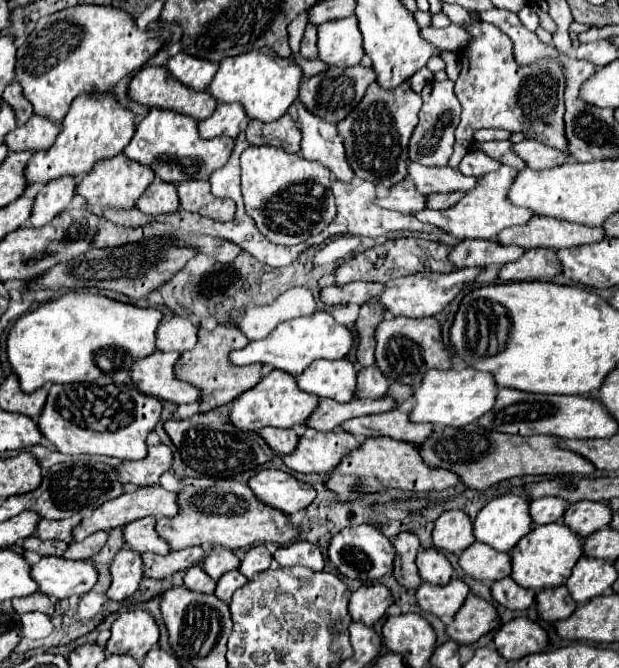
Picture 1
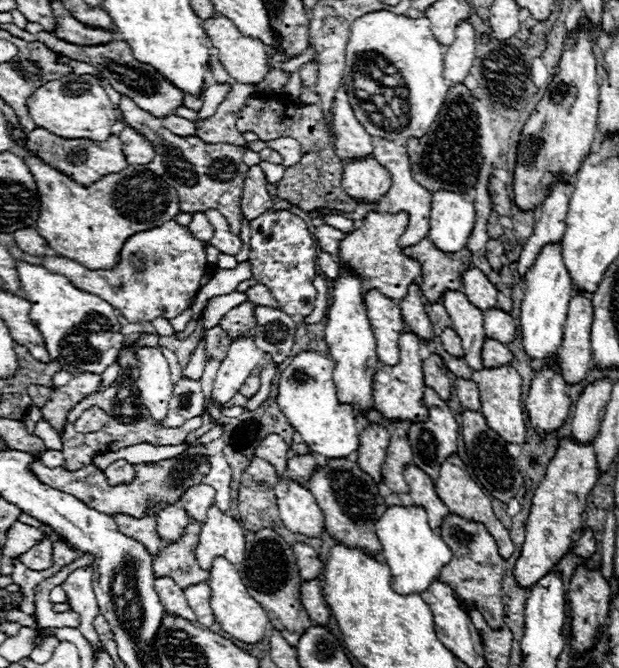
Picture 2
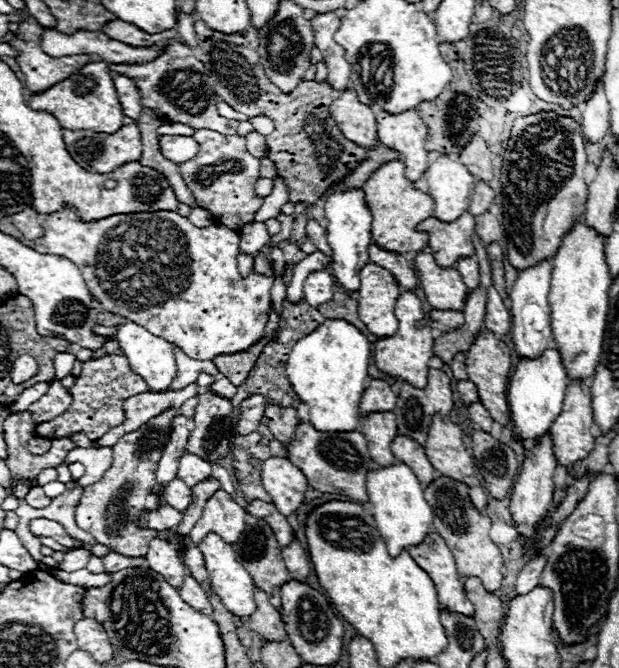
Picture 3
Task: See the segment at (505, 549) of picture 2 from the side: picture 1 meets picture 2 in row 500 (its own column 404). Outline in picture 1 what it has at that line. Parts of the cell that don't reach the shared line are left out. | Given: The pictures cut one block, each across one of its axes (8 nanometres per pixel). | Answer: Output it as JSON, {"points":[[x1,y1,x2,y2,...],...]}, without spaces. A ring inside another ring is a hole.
{"points":[[366,438,356,450,350,450,342,462,328,474,324,486,332,490,336,502,354,502,358,500,358,492,374,494,388,488,400,488,410,492,432,492,446,490,458,482,456,474,448,470,432,470,420,462,418,446,408,442,392,442,392,438]]}

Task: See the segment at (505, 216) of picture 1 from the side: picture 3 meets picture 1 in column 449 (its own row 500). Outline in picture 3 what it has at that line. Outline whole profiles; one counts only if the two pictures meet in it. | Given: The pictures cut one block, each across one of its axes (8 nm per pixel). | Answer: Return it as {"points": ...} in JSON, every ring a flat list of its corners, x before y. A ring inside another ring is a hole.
{"points":[[218,490,206,502,202,518,190,532,190,540,198,546,206,534,214,532,222,536,222,540,226,540,228,544,234,544,234,540,238,540,238,536,246,526,244,518,246,510,240,508,234,502,234,498,230,498,226,492]]}

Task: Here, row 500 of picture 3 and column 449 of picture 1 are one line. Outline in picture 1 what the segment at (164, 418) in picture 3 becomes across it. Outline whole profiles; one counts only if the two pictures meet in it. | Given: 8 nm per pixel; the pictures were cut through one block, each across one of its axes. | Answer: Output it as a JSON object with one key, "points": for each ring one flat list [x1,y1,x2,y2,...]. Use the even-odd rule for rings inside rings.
{"points":[[444,80,444,82,428,82,424,90,420,92,422,96,422,110,420,110,420,122,410,138,410,148,408,156,412,162,424,164,424,166,446,166,448,158,452,156,452,146,454,146,454,130,460,122,460,102,454,96,454,82]]}

